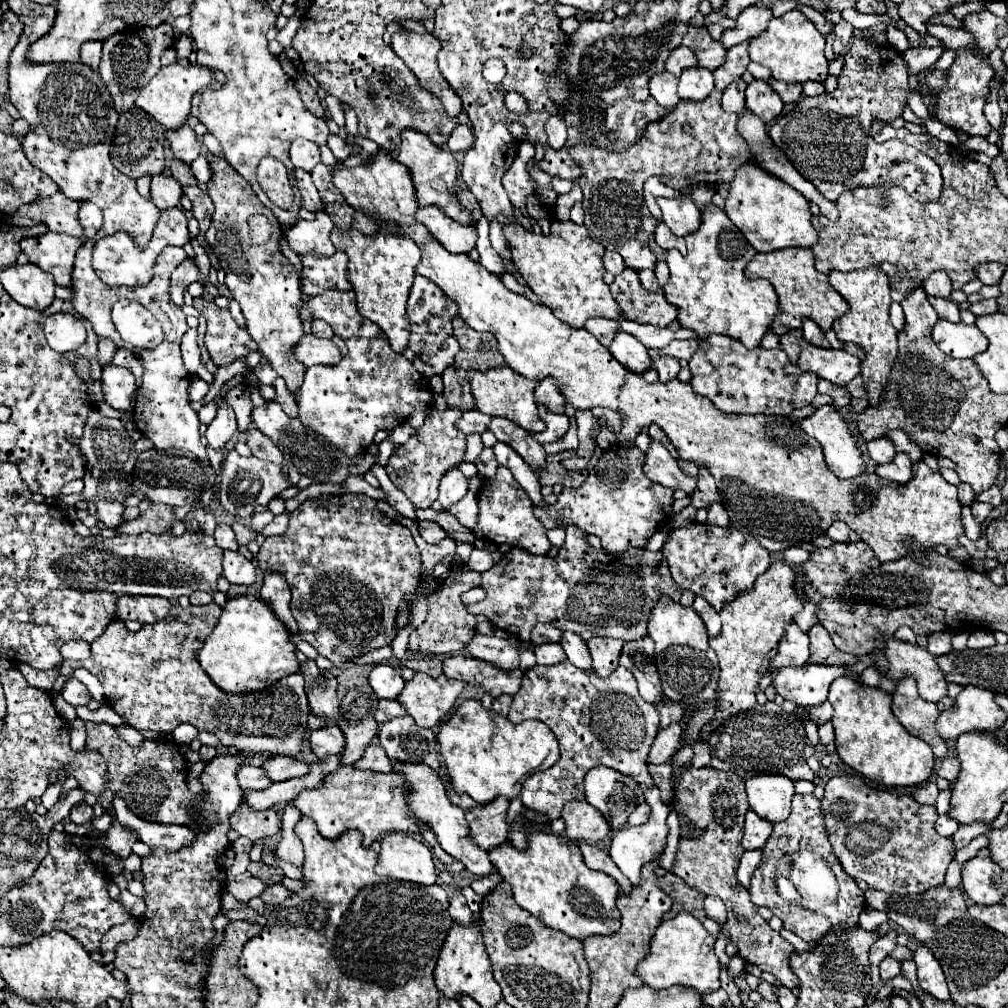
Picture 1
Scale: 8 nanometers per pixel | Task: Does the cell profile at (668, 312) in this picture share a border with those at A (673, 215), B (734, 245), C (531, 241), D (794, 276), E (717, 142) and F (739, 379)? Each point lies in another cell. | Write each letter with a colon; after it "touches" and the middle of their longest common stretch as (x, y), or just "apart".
A: apart
B: touches (671, 303)
C: touches (612, 294)
D: apart
E: touches (632, 268)
F: apart

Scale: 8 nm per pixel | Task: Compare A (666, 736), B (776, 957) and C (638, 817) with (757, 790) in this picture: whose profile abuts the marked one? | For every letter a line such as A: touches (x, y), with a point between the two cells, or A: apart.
A: apart
B: touches (746, 794)
C: apart

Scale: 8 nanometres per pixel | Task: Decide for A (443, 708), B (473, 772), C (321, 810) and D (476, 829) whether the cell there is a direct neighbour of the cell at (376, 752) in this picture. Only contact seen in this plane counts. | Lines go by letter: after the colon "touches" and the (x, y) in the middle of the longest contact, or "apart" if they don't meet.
A: apart
B: apart
C: touches (371, 769)
D: apart

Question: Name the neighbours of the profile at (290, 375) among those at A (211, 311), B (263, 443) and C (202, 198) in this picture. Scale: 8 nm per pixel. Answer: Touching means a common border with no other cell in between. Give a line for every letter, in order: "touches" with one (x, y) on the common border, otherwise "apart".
A: touches (252, 338)
B: apart
C: touches (212, 214)

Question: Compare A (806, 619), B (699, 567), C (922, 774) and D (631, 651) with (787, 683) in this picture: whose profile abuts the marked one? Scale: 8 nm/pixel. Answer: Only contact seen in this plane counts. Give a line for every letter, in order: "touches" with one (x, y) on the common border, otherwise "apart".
A: apart
B: apart
C: touches (837, 678)
D: apart

